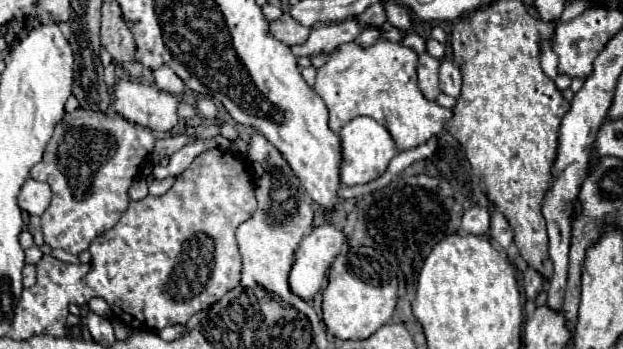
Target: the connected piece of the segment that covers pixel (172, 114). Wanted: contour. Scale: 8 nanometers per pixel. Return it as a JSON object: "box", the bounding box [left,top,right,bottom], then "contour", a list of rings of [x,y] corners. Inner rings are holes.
{"box":[112,80,178,132],"contour":[[[120,80],[112,90],[114,110],[126,120],[146,126],[154,132],[170,132],[178,124],[178,100],[140,80]]]}

